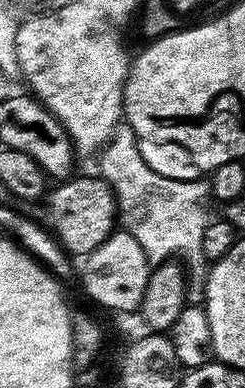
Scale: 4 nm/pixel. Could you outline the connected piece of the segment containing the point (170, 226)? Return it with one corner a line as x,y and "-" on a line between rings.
121,124
116,127
111,141
104,147
100,157
102,160
99,172
103,180
111,185
111,190
115,194
117,218
122,229
126,230
129,236
133,236
137,244
141,244
147,261
151,264
166,263
174,254
191,254
194,250
195,253
202,251
209,215
203,211
204,203
198,203
195,200
195,180
190,181
187,186
175,186
177,179
169,179
149,168
141,156
140,147
135,130
129,124

